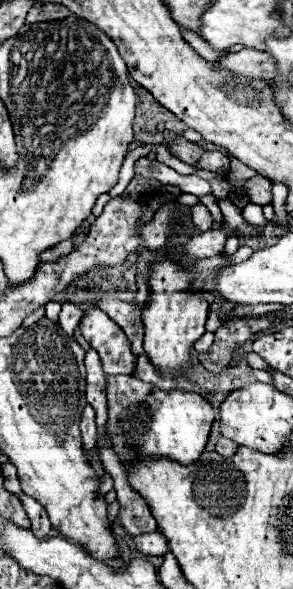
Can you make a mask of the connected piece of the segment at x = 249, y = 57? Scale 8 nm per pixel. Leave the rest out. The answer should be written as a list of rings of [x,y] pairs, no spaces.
[[[242,48],[240,52],[226,52],[220,60],[212,64],[216,68],[222,68],[232,74],[246,76],[246,78],[272,80],[276,76],[274,58],[268,56],[268,52],[260,52],[254,48]]]

